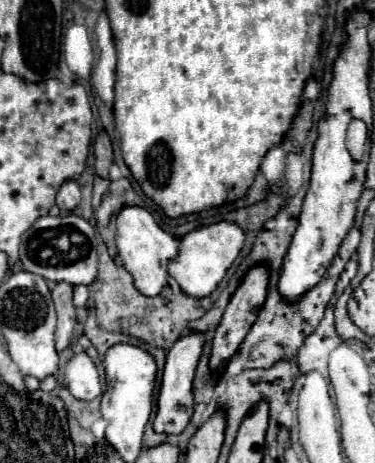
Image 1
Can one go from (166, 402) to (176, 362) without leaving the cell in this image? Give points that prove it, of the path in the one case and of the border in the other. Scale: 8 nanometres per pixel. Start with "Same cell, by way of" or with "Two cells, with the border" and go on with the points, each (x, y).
Same cell, by way of (169, 382)

